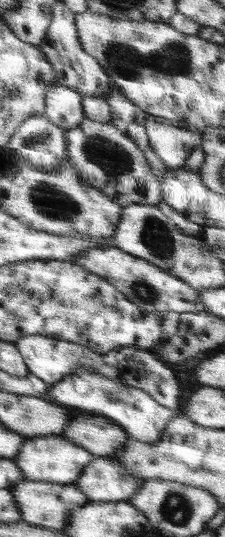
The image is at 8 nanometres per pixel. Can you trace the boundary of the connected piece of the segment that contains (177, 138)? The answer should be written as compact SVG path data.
M146 114L145 127L150 146L169 168L183 167L195 147L202 145L201 133L175 127L153 115Z

